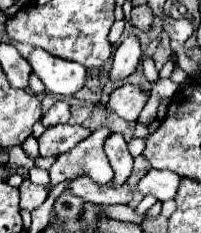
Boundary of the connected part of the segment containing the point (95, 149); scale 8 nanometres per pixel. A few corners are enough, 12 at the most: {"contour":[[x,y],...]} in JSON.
{"contour":[[109,128],[91,132],[49,168],[52,187],[77,176],[109,184]]}

